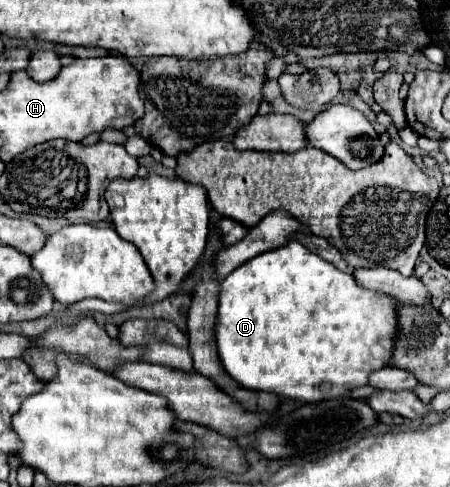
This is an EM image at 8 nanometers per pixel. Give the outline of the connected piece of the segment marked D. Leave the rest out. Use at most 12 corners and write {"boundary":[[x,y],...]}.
{"boundary":[[298,241],[220,285],[224,369],[304,403],[388,365],[398,299]]}

